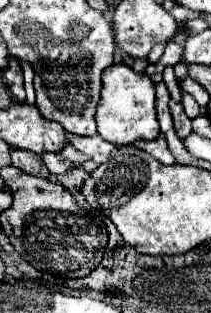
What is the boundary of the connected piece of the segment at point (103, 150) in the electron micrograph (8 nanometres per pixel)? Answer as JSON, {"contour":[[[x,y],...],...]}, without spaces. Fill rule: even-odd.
{"contour":[[[66,133],[66,139],[68,139],[68,141],[70,141],[78,151],[82,151],[84,155],[88,155],[90,159],[92,159],[92,157],[96,157],[96,155],[108,157],[108,155],[116,149],[116,145],[114,145],[114,143],[110,143],[110,141],[102,139],[100,135],[92,135],[92,137],[78,137],[78,135],[70,135],[70,133]]]}

